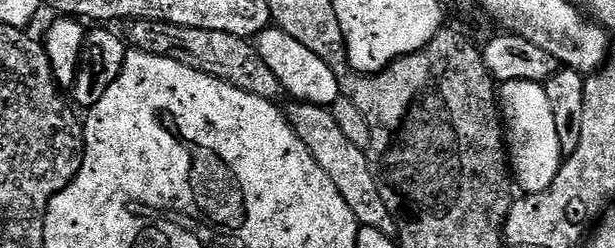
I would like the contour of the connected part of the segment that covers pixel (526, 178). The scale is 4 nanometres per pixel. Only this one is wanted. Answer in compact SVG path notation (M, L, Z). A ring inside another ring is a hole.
M524 80L505 82L498 85L497 99L514 183L523 187L524 193L545 191L549 182L557 178L559 165L565 159L561 142L557 142L557 122L553 118L553 106L549 106L546 87Z

